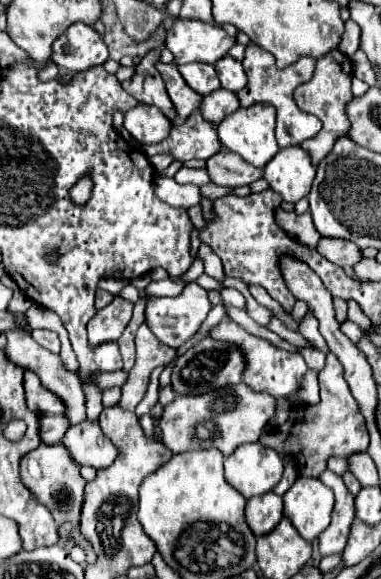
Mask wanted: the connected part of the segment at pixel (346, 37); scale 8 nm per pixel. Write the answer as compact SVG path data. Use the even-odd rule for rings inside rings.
M347 21L345 23L345 33L343 33L343 39L341 39L341 45L339 45L339 51L345 53L347 57L351 57L357 49L359 49L359 35L361 35L361 29L355 21Z

